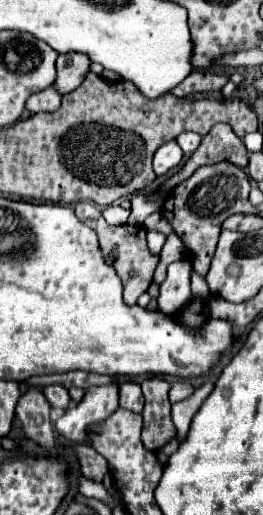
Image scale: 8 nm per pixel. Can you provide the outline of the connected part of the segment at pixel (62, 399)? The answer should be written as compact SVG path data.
M59 384L45 386L45 388L43 388L43 394L45 394L45 398L49 400L49 404L55 406L55 408L67 408L69 402L71 402L67 388L63 388L63 386L59 386Z

